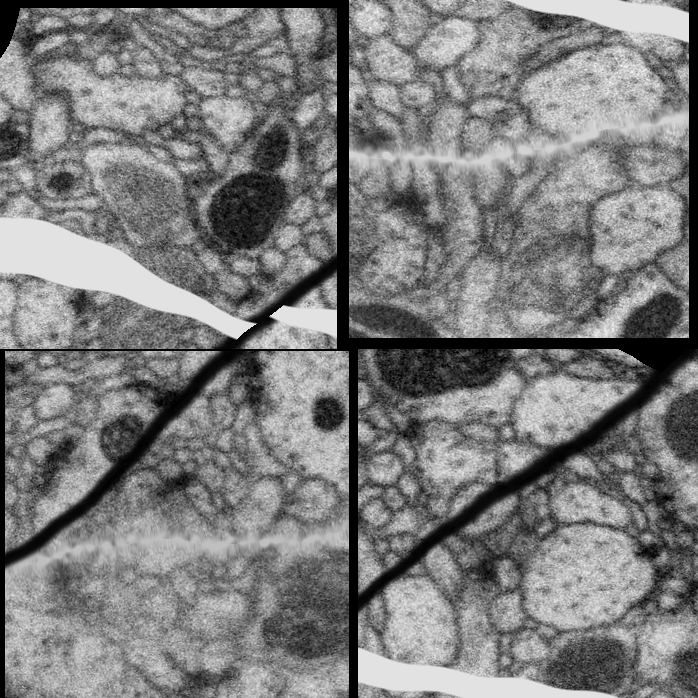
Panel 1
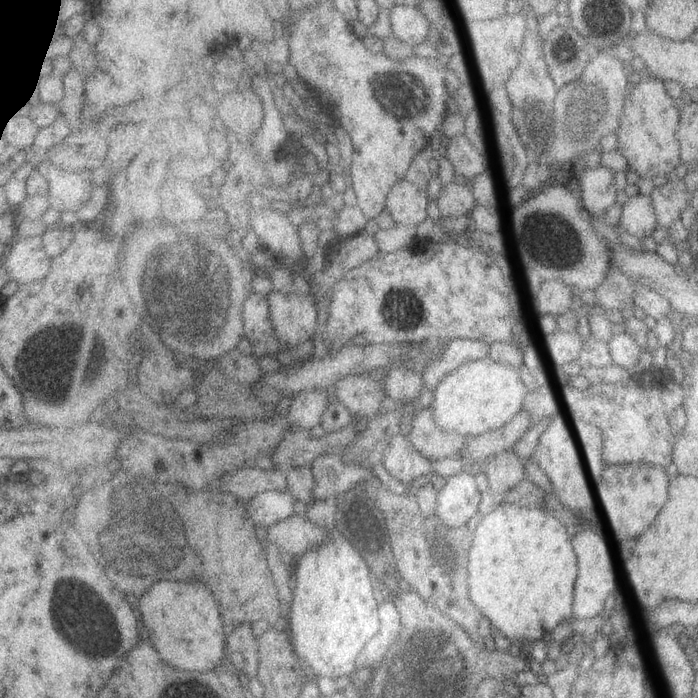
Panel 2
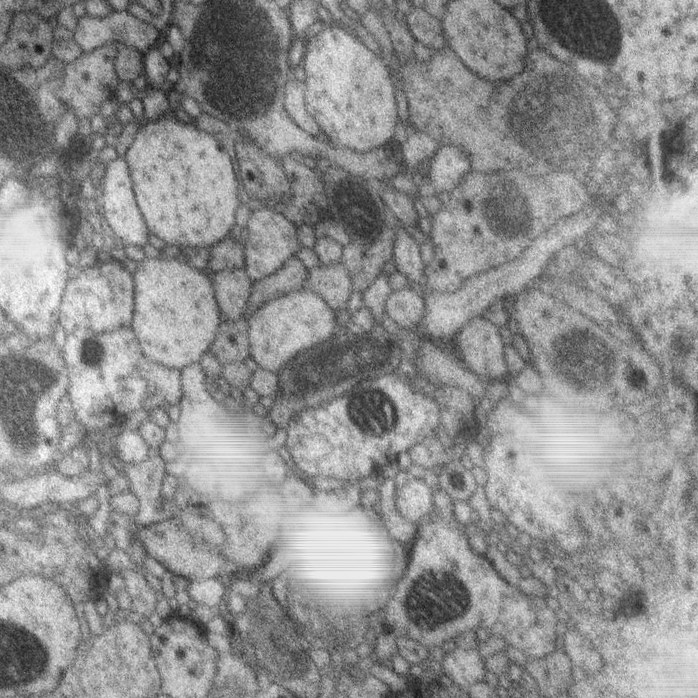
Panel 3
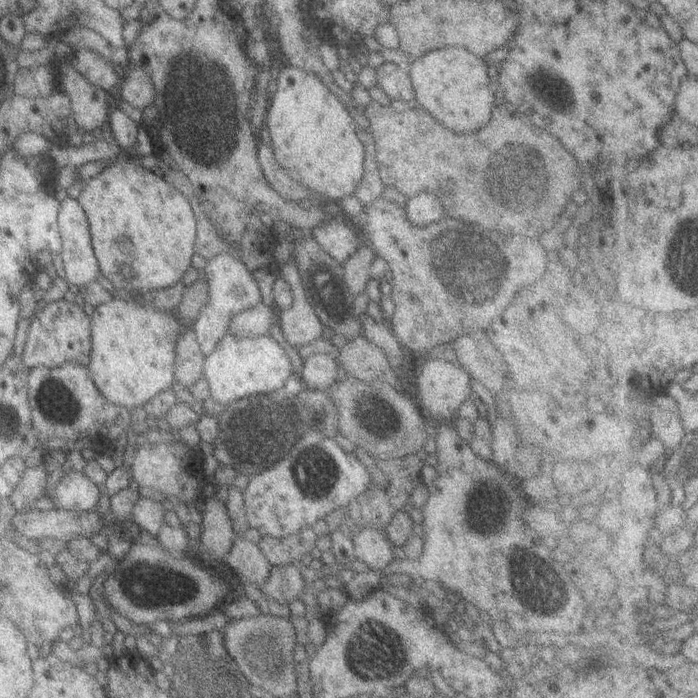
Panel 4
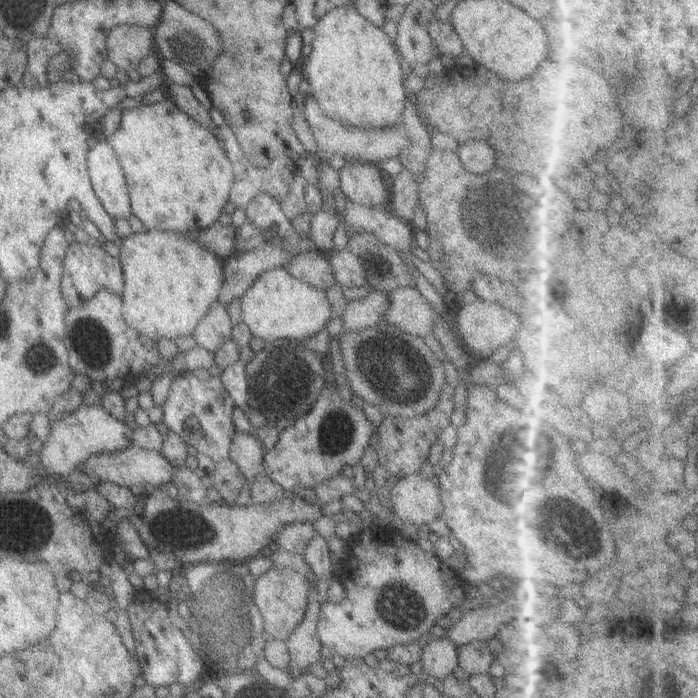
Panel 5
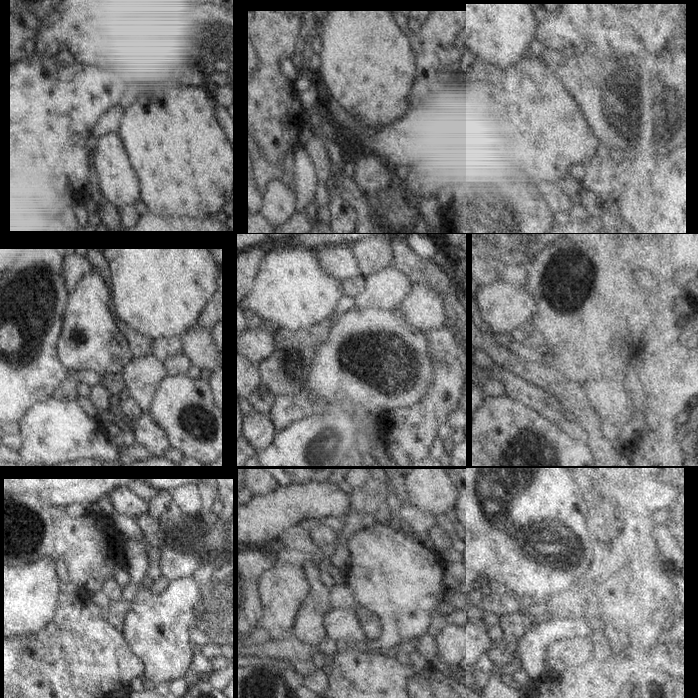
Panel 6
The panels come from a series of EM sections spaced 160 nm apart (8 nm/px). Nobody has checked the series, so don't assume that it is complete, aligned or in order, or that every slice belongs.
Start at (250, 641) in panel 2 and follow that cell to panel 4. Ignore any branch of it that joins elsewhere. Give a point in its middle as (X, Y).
(395, 82)

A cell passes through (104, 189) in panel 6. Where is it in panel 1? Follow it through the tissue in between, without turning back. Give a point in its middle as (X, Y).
(583, 501)

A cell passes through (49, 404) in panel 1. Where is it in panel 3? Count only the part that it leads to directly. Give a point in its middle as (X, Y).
(463, 666)

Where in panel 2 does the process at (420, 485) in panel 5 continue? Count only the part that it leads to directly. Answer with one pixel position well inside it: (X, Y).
(406, 202)

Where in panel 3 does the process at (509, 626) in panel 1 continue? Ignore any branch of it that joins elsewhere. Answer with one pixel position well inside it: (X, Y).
(232, 287)

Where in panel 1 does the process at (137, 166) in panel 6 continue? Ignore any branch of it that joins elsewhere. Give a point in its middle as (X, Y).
(586, 575)

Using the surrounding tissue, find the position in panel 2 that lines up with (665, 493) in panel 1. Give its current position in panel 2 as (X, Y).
(616, 641)

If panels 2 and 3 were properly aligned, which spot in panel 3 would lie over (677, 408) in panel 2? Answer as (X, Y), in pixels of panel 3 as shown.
(72, 410)

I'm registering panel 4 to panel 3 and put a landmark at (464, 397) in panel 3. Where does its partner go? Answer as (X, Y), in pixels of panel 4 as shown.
(420, 455)

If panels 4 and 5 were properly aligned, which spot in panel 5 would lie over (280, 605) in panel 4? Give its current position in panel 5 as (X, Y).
(309, 556)

